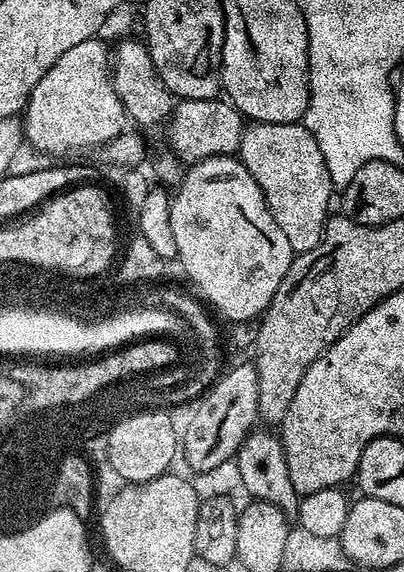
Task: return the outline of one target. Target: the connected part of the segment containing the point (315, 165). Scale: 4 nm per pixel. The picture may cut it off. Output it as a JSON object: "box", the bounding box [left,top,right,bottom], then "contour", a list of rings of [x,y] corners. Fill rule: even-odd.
{"box":[238,122,334,254],"contour":[[[252,122],[244,127],[238,157],[250,176],[254,176],[258,188],[262,188],[270,216],[274,216],[286,240],[290,240],[293,252],[305,254],[314,248],[324,235],[324,223],[330,217],[328,201],[334,193],[322,148],[318,148],[318,140],[314,140],[311,132],[300,122]]]}

